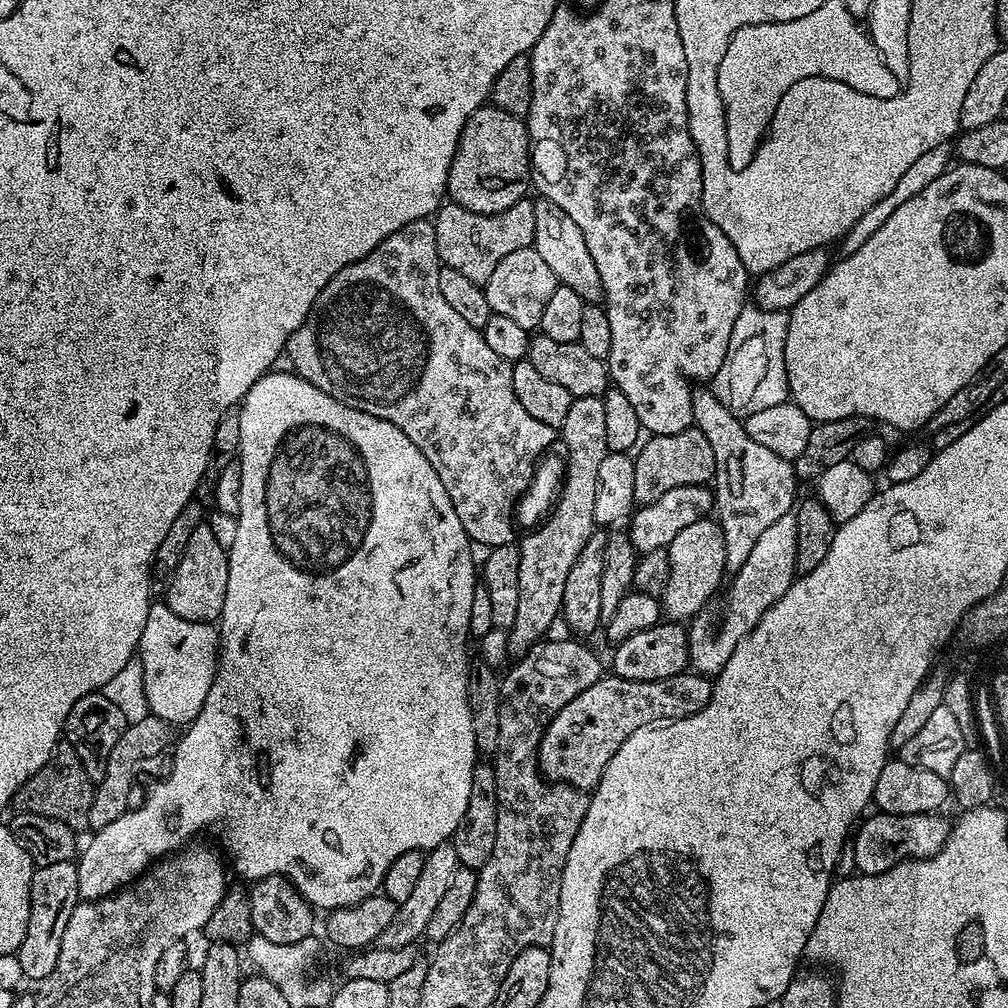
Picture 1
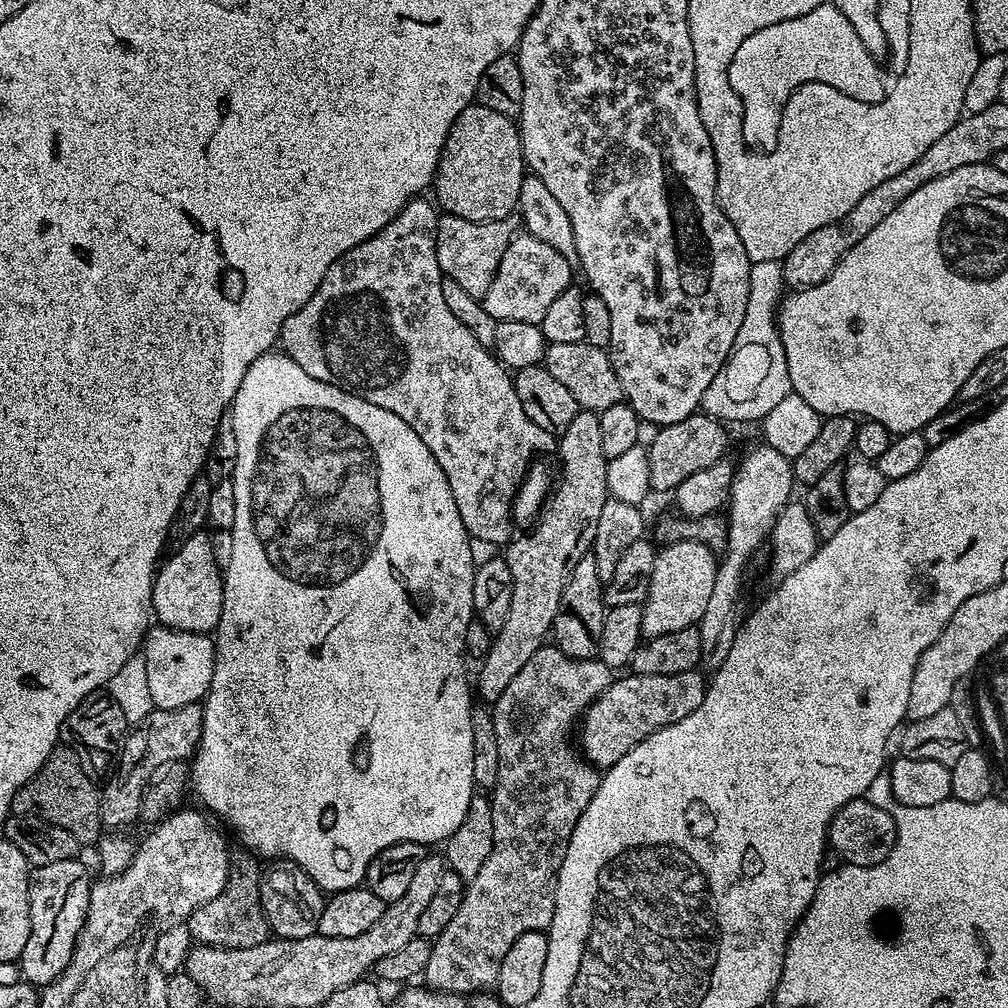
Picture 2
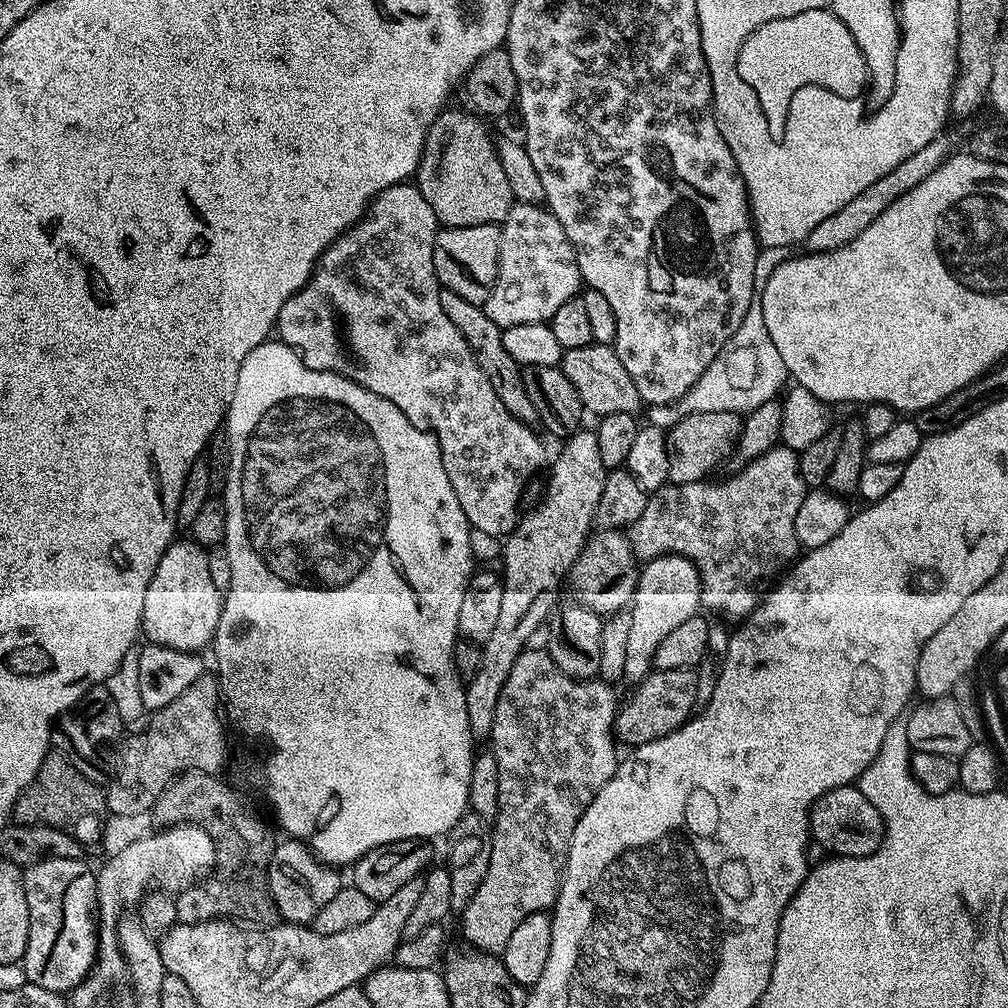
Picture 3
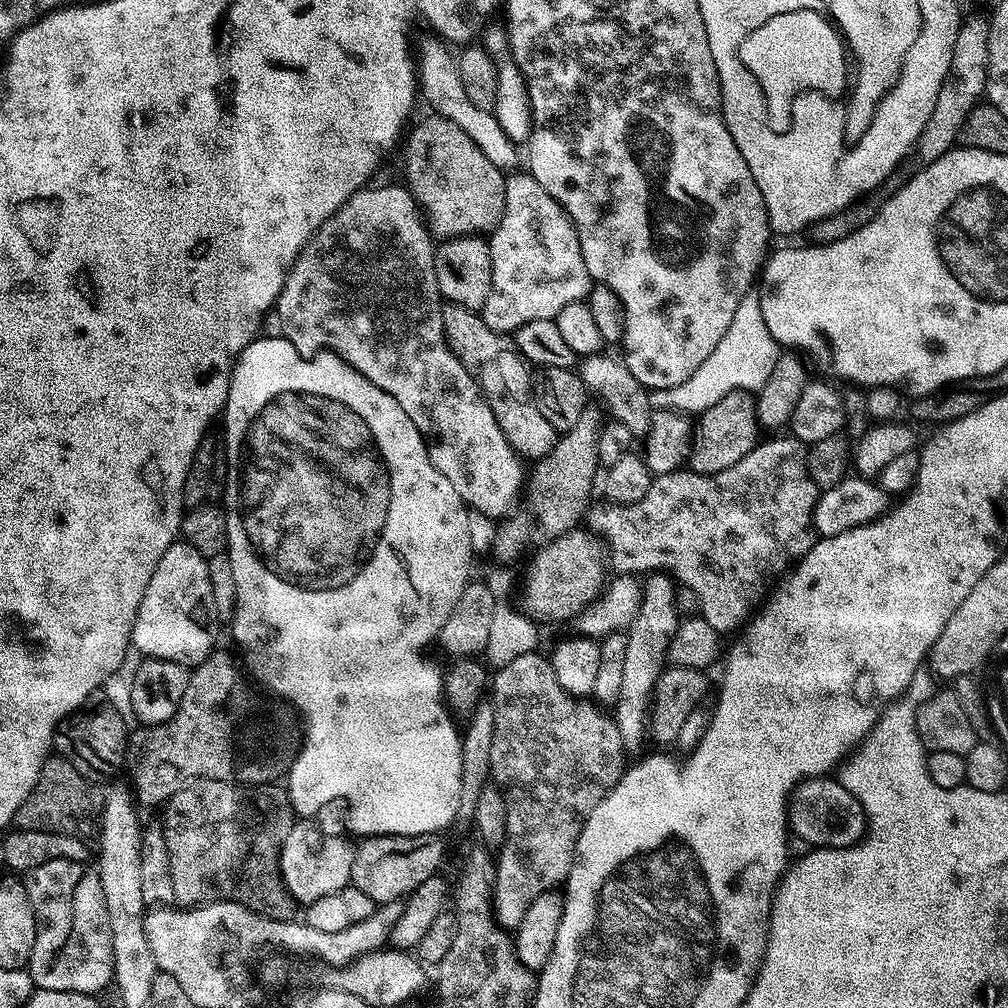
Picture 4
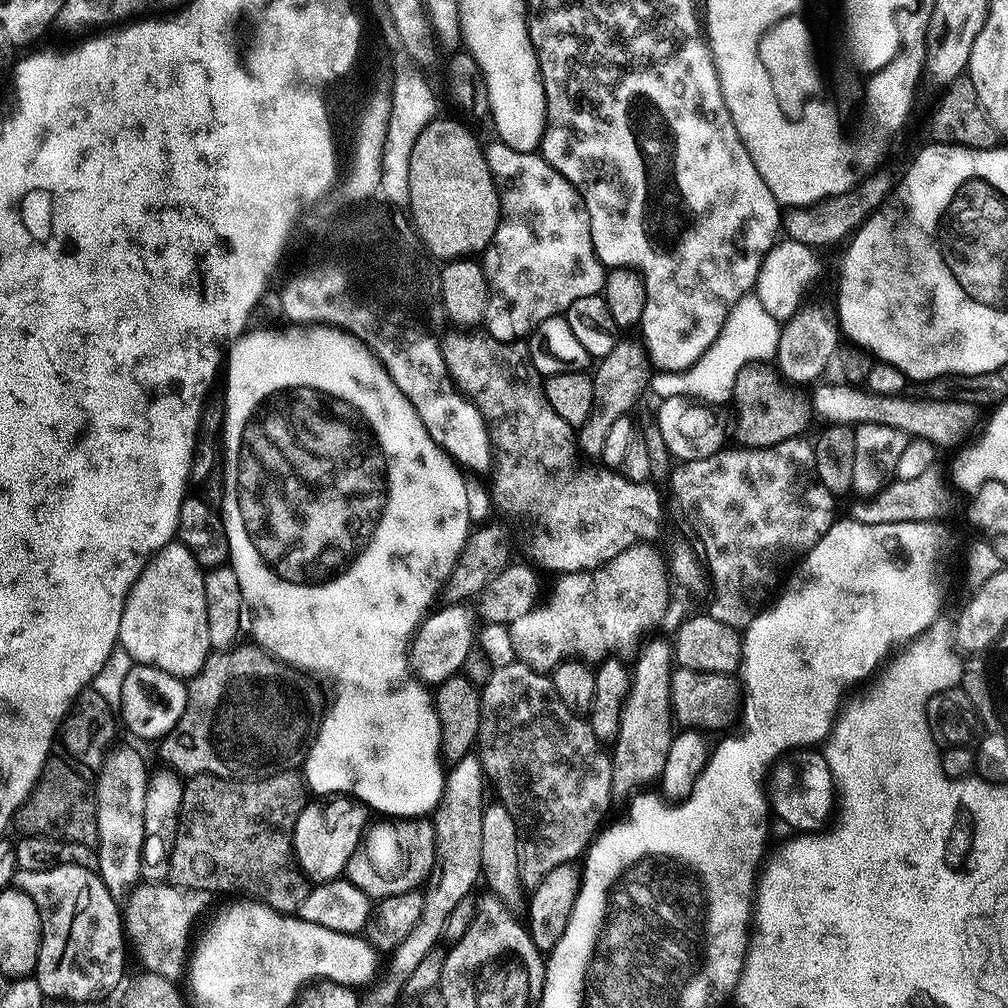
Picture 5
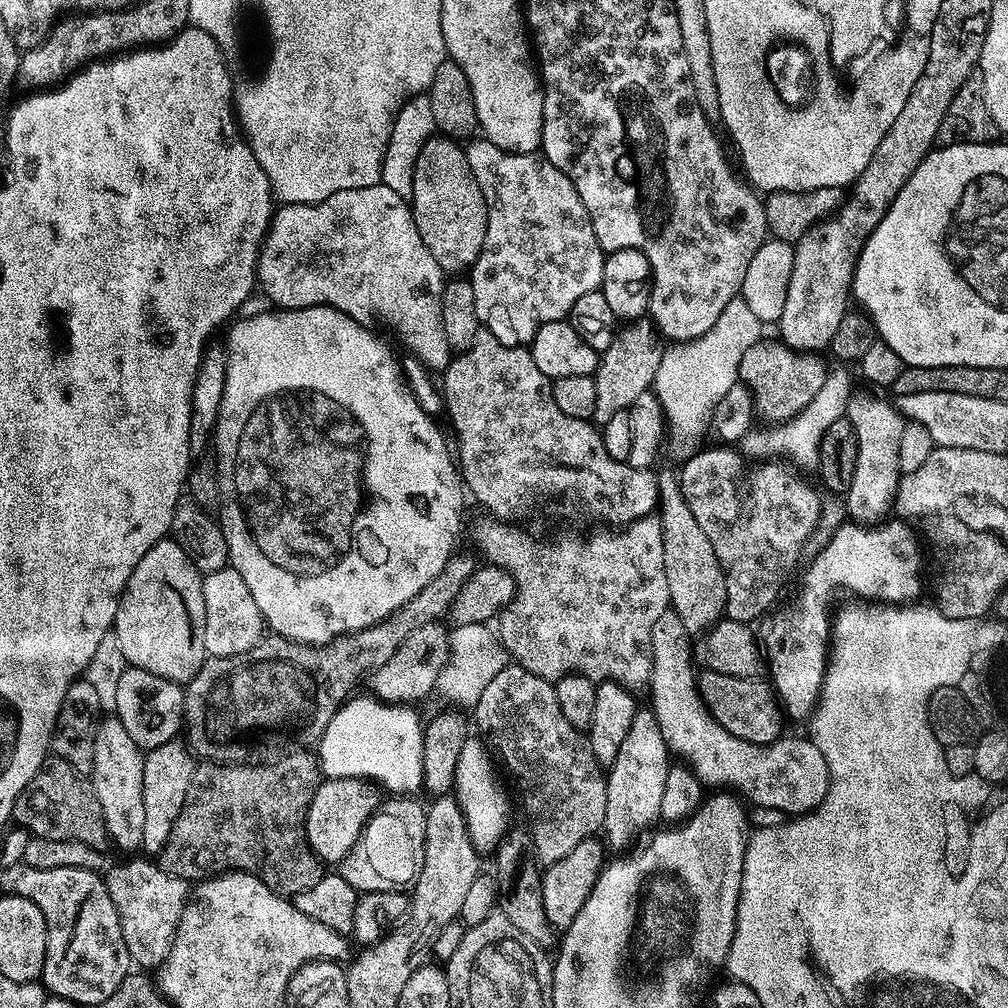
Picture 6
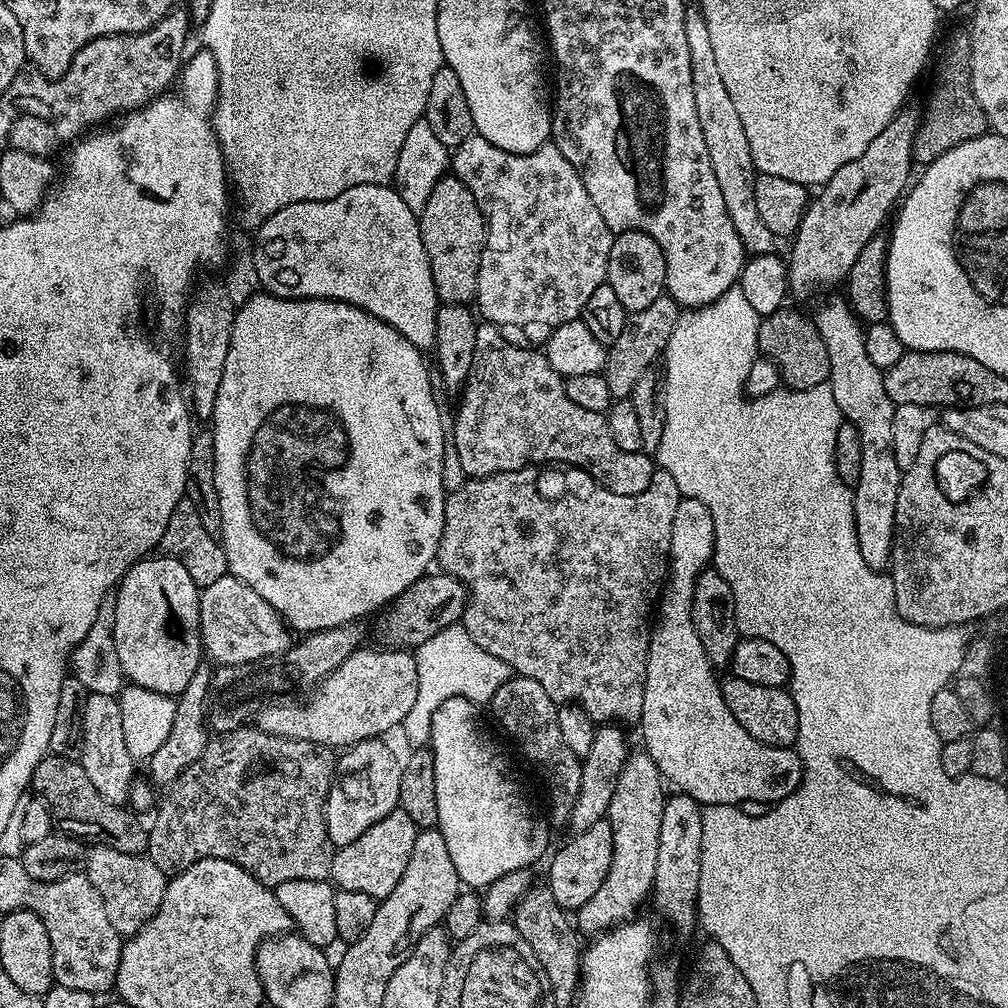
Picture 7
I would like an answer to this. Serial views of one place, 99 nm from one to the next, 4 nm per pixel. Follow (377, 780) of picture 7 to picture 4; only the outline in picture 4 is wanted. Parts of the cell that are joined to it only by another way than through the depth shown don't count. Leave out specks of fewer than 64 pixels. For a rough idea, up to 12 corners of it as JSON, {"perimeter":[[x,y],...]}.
{"perimeter":[[293,823],[280,876],[297,905],[349,887],[353,841]]}

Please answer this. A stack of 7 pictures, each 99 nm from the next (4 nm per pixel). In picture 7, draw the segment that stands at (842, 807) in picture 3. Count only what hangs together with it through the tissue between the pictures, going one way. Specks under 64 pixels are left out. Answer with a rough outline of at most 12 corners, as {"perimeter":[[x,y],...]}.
{"perimeter":[[683,497],[651,625],[643,751],[677,793],[774,805],[795,747],[750,738],[692,617],[714,518]]}

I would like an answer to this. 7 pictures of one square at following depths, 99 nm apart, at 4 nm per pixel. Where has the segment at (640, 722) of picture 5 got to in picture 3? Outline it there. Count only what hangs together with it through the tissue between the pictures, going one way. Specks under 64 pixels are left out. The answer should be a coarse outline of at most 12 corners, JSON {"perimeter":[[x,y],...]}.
{"perimeter":[[685,556],[639,569],[624,676],[653,671],[654,650],[701,611]]}

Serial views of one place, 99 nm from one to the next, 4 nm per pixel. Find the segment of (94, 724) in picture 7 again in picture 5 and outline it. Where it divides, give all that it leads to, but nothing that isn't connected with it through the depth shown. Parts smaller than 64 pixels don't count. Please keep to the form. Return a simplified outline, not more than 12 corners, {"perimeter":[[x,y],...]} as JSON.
{"perimeter":[[113,747],[94,780],[99,876],[141,879],[150,768]]}

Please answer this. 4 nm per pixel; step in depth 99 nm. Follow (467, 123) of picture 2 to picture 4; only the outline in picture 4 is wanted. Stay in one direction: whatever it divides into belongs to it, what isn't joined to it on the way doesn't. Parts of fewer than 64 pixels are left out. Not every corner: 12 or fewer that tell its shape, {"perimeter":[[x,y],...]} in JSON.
{"perimeter":[[450,118],[404,148],[433,237],[490,234],[505,173]]}

